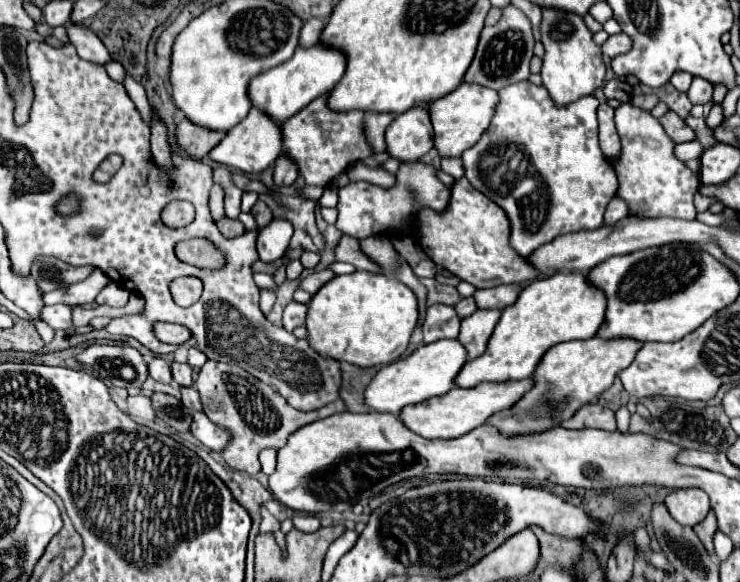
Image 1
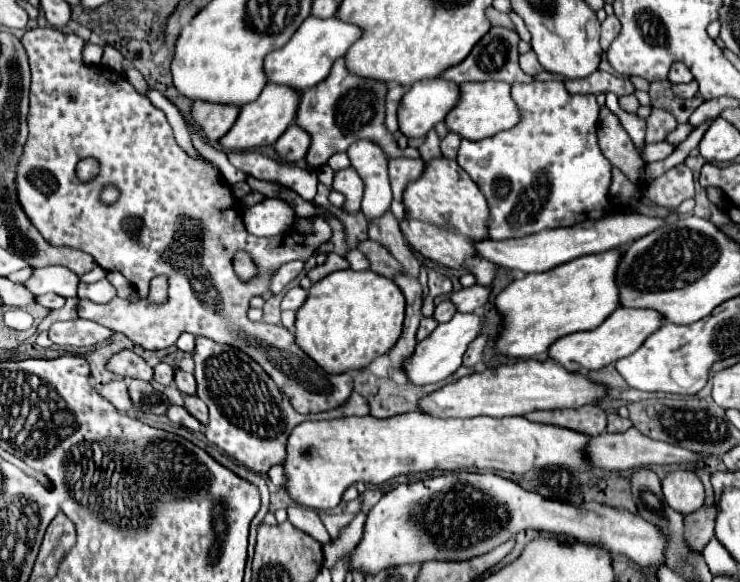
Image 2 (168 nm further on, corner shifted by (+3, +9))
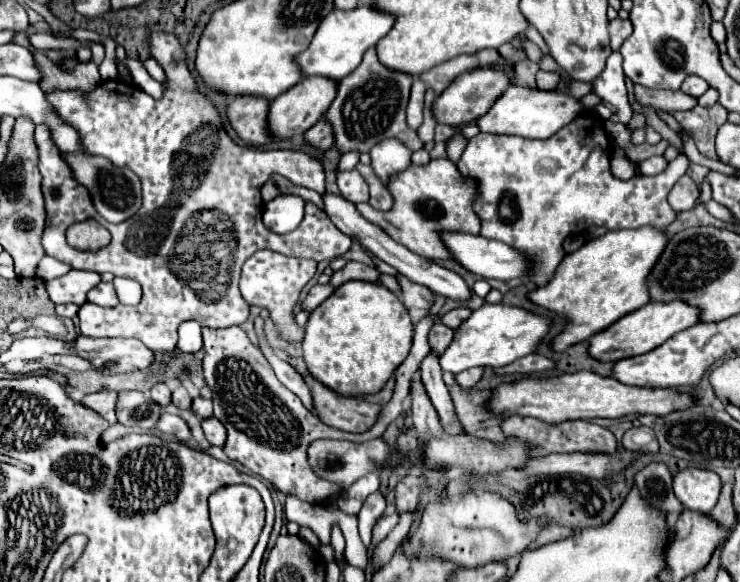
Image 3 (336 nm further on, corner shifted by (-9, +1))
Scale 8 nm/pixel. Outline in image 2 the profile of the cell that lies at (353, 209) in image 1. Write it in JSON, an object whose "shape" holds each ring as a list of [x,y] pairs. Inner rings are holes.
{"shape":[[[350,166],[350,168],[344,168],[344,170],[338,170],[338,172],[334,174],[332,188],[334,188],[336,192],[342,192],[342,194],[346,196],[344,208],[346,208],[348,212],[358,212],[358,210],[360,210],[364,184],[362,184],[360,176],[356,174],[356,170],[354,170],[352,166]]]}

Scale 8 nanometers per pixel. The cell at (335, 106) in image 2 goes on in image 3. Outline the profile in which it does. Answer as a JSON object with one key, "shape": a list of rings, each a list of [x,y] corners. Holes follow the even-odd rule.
{"shape":[[[370,48],[364,54],[364,60],[352,76],[346,76],[340,80],[336,98],[322,116],[322,120],[332,124],[334,130],[334,148],[340,154],[346,152],[368,152],[372,146],[376,146],[384,138],[396,138],[408,146],[408,150],[420,150],[422,142],[418,140],[416,132],[410,130],[404,124],[404,112],[410,98],[410,86],[412,76],[404,76],[402,72],[388,72],[382,64],[378,64],[376,50]],[[348,100],[348,116],[344,114],[344,106]]]}

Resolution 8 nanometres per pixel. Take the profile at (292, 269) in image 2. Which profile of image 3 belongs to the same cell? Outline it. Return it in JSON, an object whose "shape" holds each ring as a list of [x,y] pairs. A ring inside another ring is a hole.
{"shape":[[[258,250],[242,266],[240,292],[242,292],[244,300],[248,300],[250,306],[260,306],[260,308],[270,310],[270,318],[276,322],[282,338],[300,340],[302,330],[292,320],[292,308],[298,302],[302,288],[310,282],[310,278],[314,274],[316,274],[316,262],[314,260],[290,258],[290,256],[282,256],[278,252],[272,252],[272,250]]]}

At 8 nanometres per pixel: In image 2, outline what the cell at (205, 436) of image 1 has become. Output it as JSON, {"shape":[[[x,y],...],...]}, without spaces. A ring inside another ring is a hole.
{"shape":[[[168,406],[166,416],[168,416],[170,422],[180,424],[180,426],[192,430],[192,432],[200,432],[200,430],[202,430],[202,424],[200,424],[194,416],[190,416],[190,414],[186,412],[186,408],[182,408],[182,406]]]}

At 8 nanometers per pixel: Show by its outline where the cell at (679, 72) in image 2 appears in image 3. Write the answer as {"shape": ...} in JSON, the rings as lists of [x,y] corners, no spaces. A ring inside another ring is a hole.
{"shape":[[[688,76],[688,80],[684,80],[682,84],[682,90],[694,98],[700,98],[708,90],[708,84],[698,76]]]}

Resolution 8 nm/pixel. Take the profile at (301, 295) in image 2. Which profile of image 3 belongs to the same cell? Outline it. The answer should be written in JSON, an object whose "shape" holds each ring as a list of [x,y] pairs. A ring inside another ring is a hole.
{"shape":[[[316,284],[316,286],[312,286],[312,290],[308,292],[308,296],[306,296],[304,302],[302,302],[302,310],[306,310],[306,312],[314,312],[314,308],[320,306],[332,292],[334,292],[334,290],[330,288],[330,284],[326,284],[326,286]]]}

